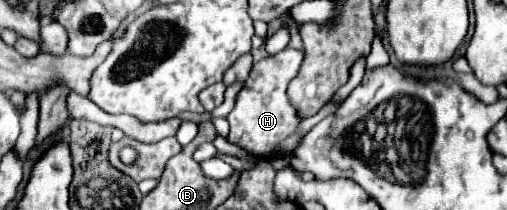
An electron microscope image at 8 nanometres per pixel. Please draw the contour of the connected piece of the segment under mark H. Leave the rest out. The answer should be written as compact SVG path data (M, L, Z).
M284 48L282 52L278 52L274 56L254 62L248 80L242 84L240 92L236 94L234 110L228 116L228 122L230 122L228 142L250 150L258 158L270 158L276 144L282 142L286 136L290 136L296 130L300 120L286 96L286 88L288 88L290 80L298 74L302 58L304 58L304 54L300 50Z

